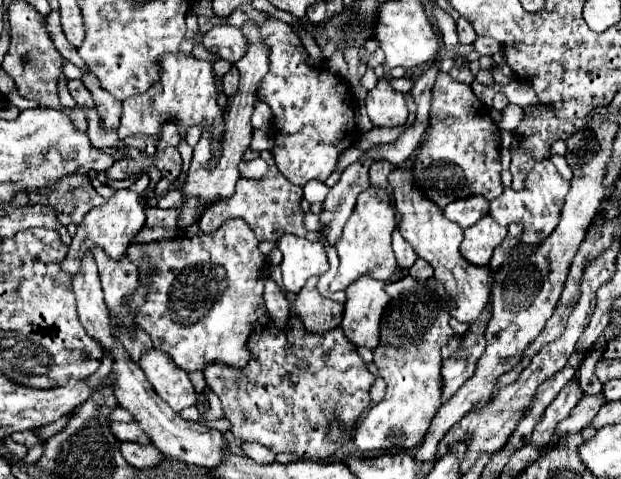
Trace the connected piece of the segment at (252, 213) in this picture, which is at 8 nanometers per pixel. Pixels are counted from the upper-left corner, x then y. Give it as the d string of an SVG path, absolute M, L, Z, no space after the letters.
M273 165L273 169L263 179L241 177L235 195L229 197L227 201L215 203L215 207L209 207L203 213L203 219L199 219L199 227L203 233L215 233L225 221L241 217L255 231L259 241L277 241L285 233L307 235L307 229L303 225L305 213L301 211L301 199L303 199L303 189L283 179L279 169Z

